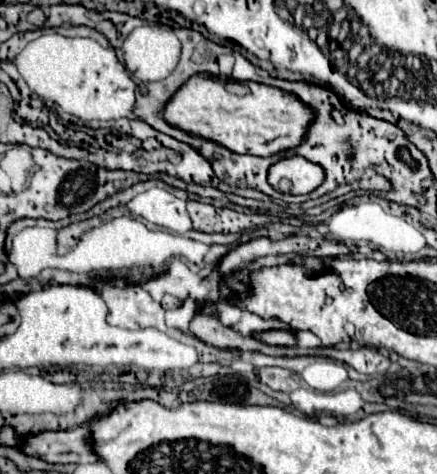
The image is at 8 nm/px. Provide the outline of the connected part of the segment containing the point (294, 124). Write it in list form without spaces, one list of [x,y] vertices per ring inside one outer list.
[[[209,73],[193,75],[167,103],[163,117],[167,123],[185,129],[187,133],[213,139],[215,143],[235,151],[259,157],[269,157],[287,149],[295,149],[307,135],[307,127],[315,121],[315,111],[299,101],[297,95],[261,83],[243,83],[243,93],[231,93],[227,83],[221,83]]]

